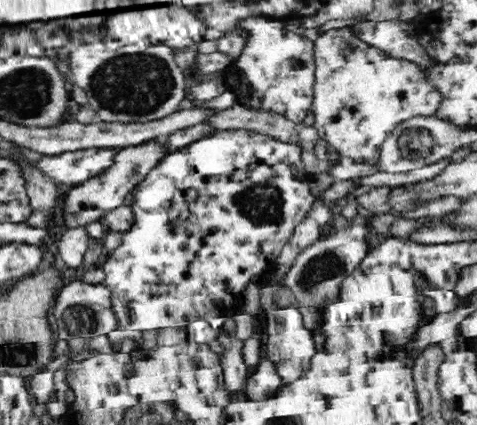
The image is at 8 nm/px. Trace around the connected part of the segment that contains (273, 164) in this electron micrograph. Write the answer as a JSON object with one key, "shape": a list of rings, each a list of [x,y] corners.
{"shape":[[[214,130],[210,135],[194,141],[178,152],[164,154],[163,158],[156,162],[156,166],[144,176],[144,180],[132,188],[134,203],[131,205],[131,209],[134,222],[126,232],[122,233],[120,246],[106,258],[102,268],[105,272],[103,284],[111,290],[113,305],[119,318],[119,328],[138,330],[138,332],[160,331],[182,328],[195,320],[205,321],[208,316],[220,316],[222,321],[228,319],[228,314],[222,312],[224,308],[220,306],[222,298],[226,294],[240,294],[252,282],[252,278],[264,274],[266,264],[274,266],[278,262],[284,246],[292,238],[296,226],[306,220],[306,214],[312,208],[315,196],[310,191],[309,176],[305,172],[304,163],[300,160],[301,151],[302,148],[298,145],[284,144],[273,136],[260,134],[253,130]]]}

